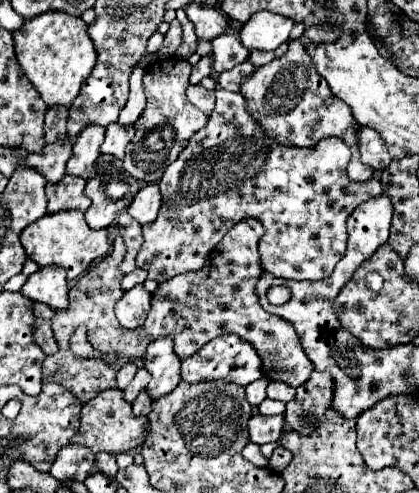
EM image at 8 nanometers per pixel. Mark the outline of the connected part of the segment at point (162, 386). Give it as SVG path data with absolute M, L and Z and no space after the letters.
M156 339L148 345L144 367L152 373L152 379L146 387L150 399L160 399L178 387L180 383L180 359L172 349L172 339Z

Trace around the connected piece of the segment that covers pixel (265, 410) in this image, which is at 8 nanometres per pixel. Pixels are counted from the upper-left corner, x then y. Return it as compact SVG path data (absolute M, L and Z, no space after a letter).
M264 399L258 405L258 413L262 413L262 415L280 415L280 413L284 413L284 403L276 403L272 399Z

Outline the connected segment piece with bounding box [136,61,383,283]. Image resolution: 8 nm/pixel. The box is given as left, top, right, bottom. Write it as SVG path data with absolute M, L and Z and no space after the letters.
M248 61L218 75L216 107L208 117L206 127L190 137L188 147L170 163L160 179L162 207L154 223L142 225L144 245L136 257L136 265L148 271L148 279L158 283L168 281L174 275L202 269L210 251L222 241L230 227L244 217L256 217L262 221L265 233L259 241L262 271L282 279L326 279L334 265L344 257L346 251L346 219L356 205L383 193L380 180L371 178L367 182L354 182L346 175L350 161L350 147L342 139L320 139L314 147L284 147L274 139L266 137L262 127L246 111L246 101L238 91L242 81L256 71Z

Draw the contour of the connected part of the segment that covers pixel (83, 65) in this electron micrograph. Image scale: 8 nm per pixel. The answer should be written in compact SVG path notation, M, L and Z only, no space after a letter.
M42 13L34 19L26 19L22 29L14 33L14 47L16 47L16 59L26 73L28 81L34 85L38 95L48 107L70 107L72 101L78 97L80 85L86 81L90 71L96 65L96 49L88 37L88 25L80 17L70 17L68 13Z

